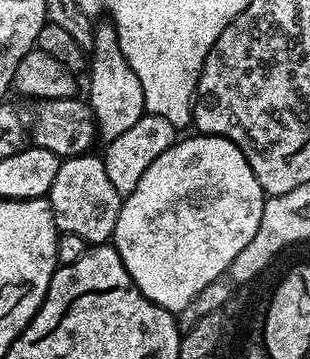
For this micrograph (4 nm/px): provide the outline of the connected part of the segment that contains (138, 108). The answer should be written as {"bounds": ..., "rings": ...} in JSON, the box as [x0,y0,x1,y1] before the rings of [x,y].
{"bounds":[86,20,144,143],"rings":[[[100,20],[95,23],[93,32],[93,48],[90,51],[90,69],[87,71],[88,94],[86,101],[91,106],[96,120],[96,133],[105,143],[112,142],[122,132],[128,131],[133,124],[138,124],[138,120],[144,113],[144,97],[142,96],[142,83],[138,81],[138,75],[134,68],[130,68],[130,63],[126,61],[126,56],[122,56],[122,44],[118,44],[118,32],[110,20]]]}

